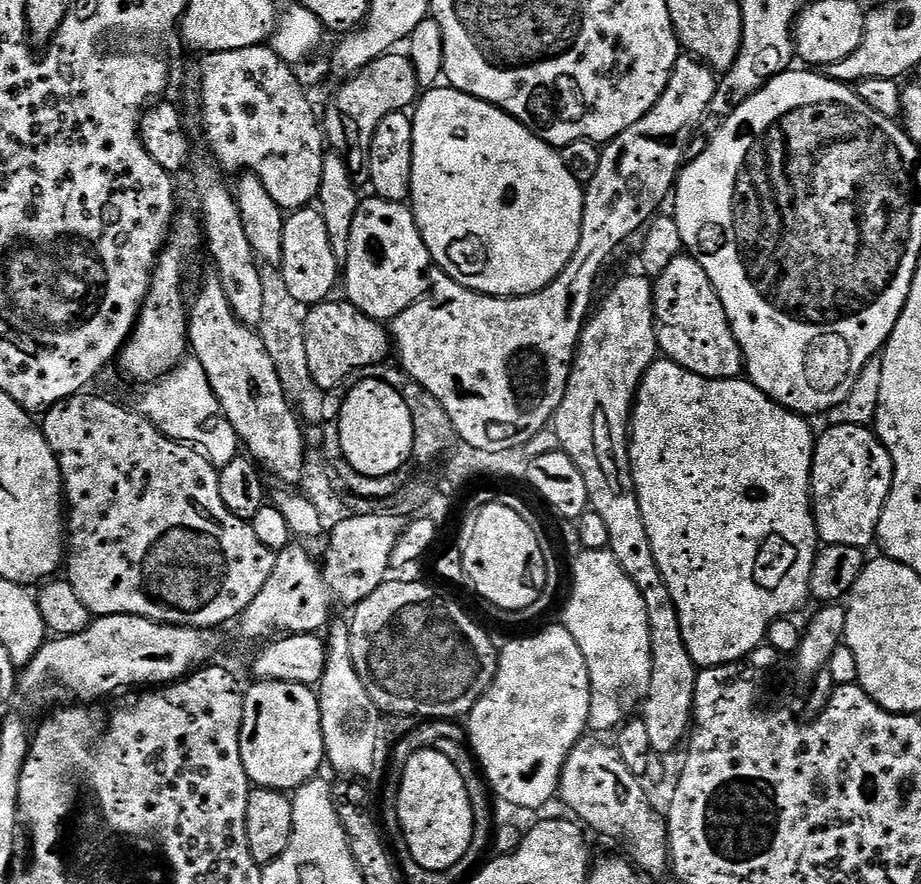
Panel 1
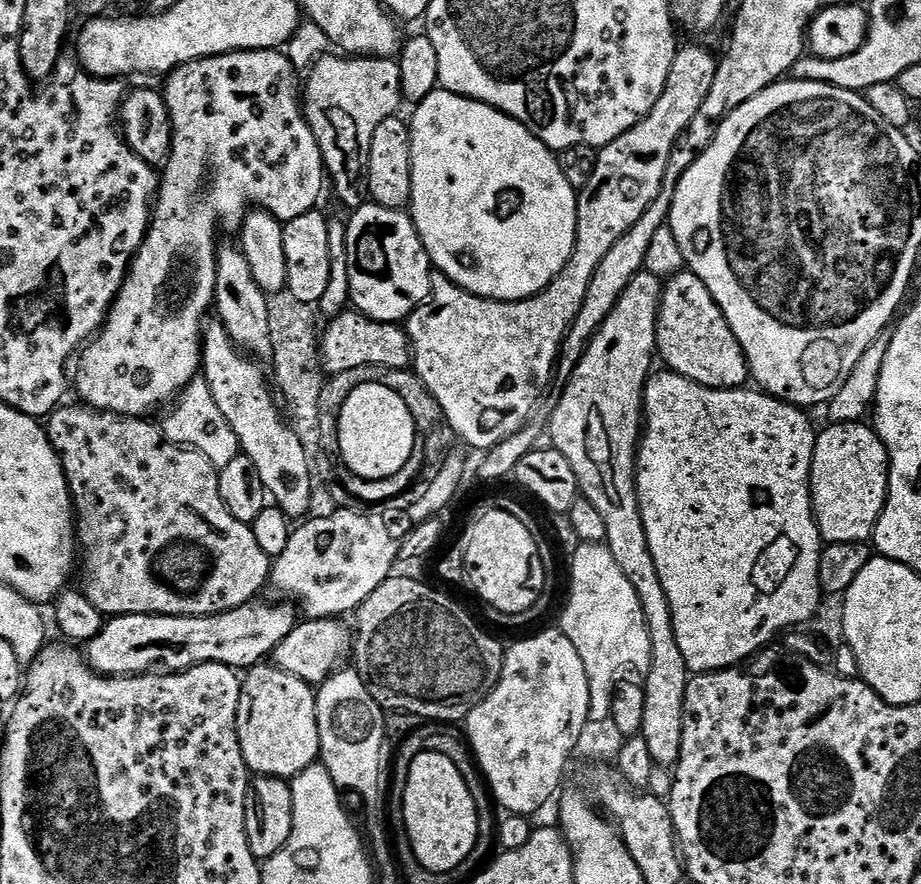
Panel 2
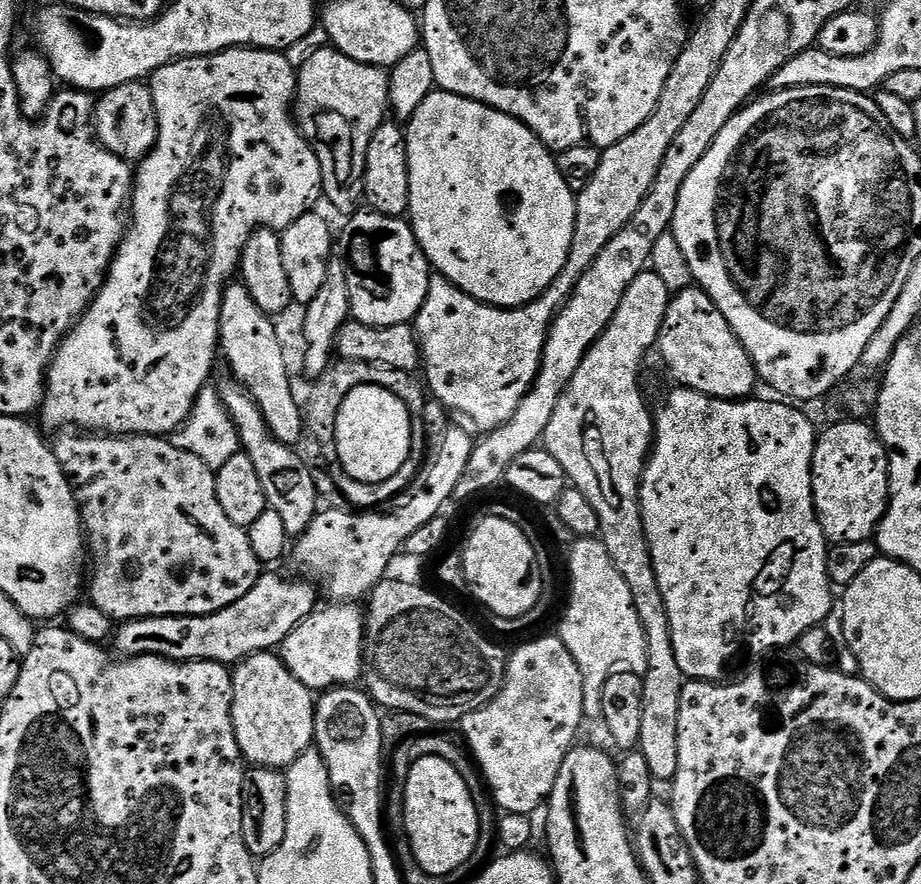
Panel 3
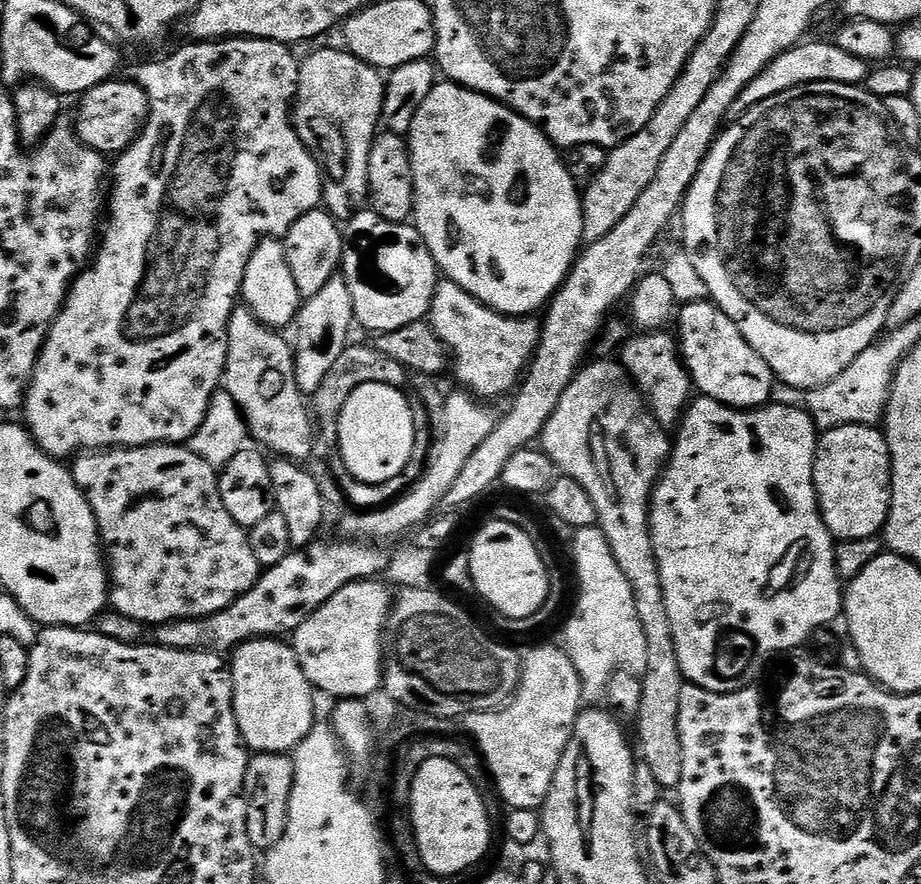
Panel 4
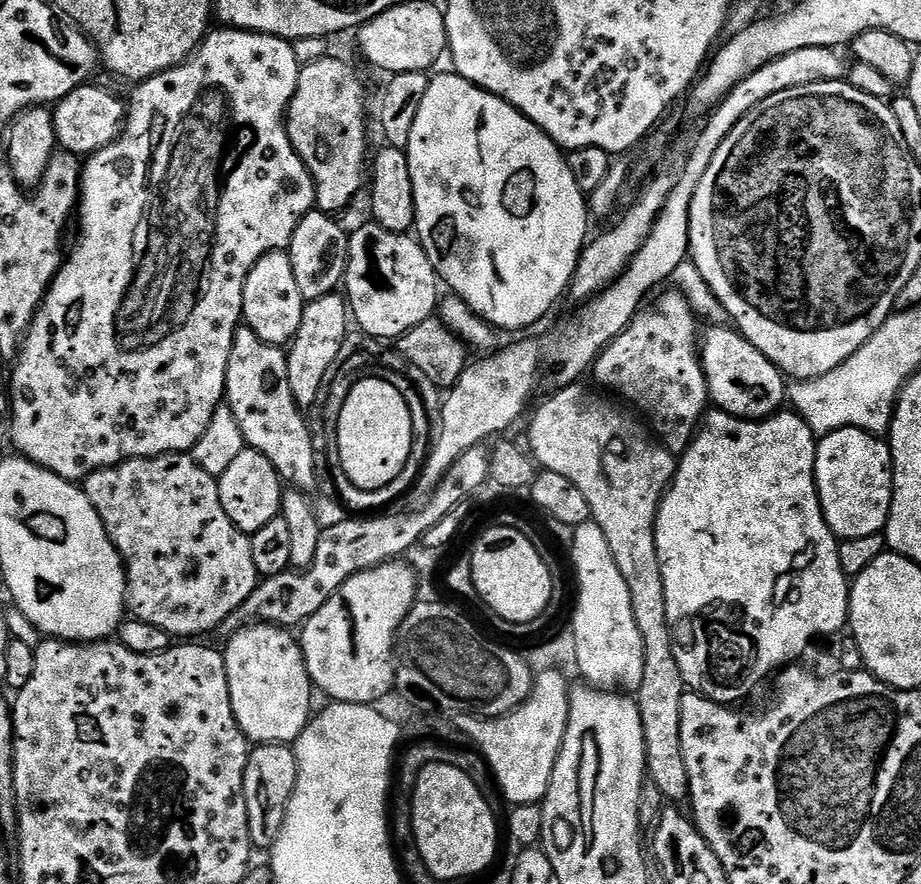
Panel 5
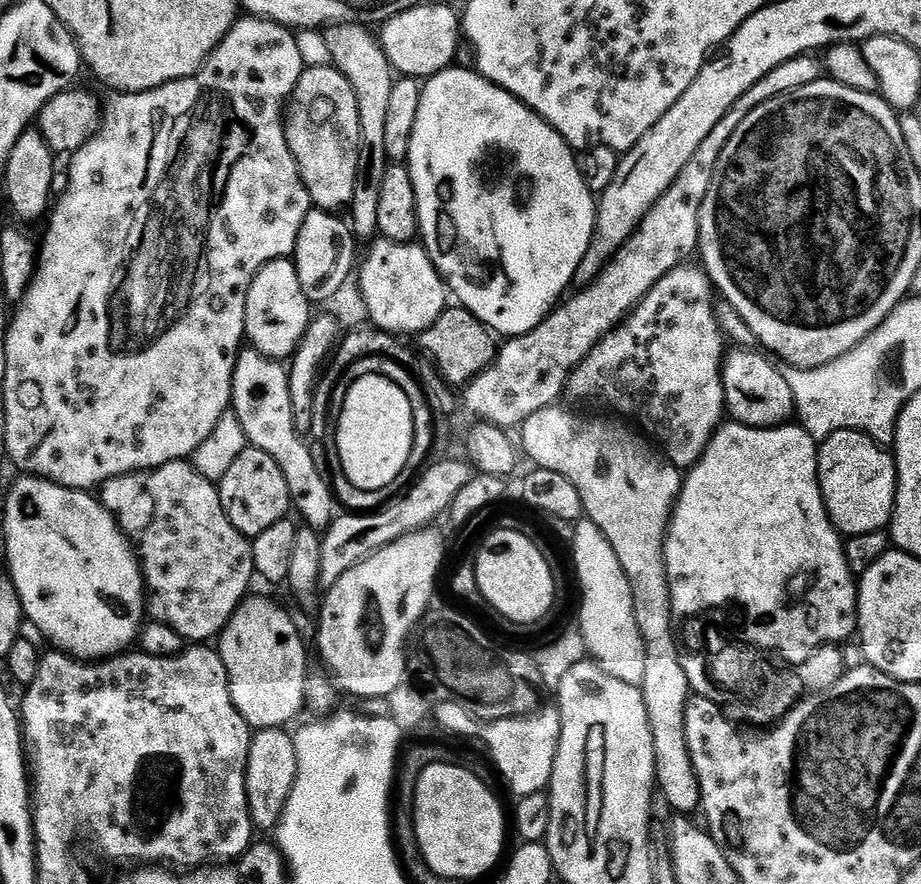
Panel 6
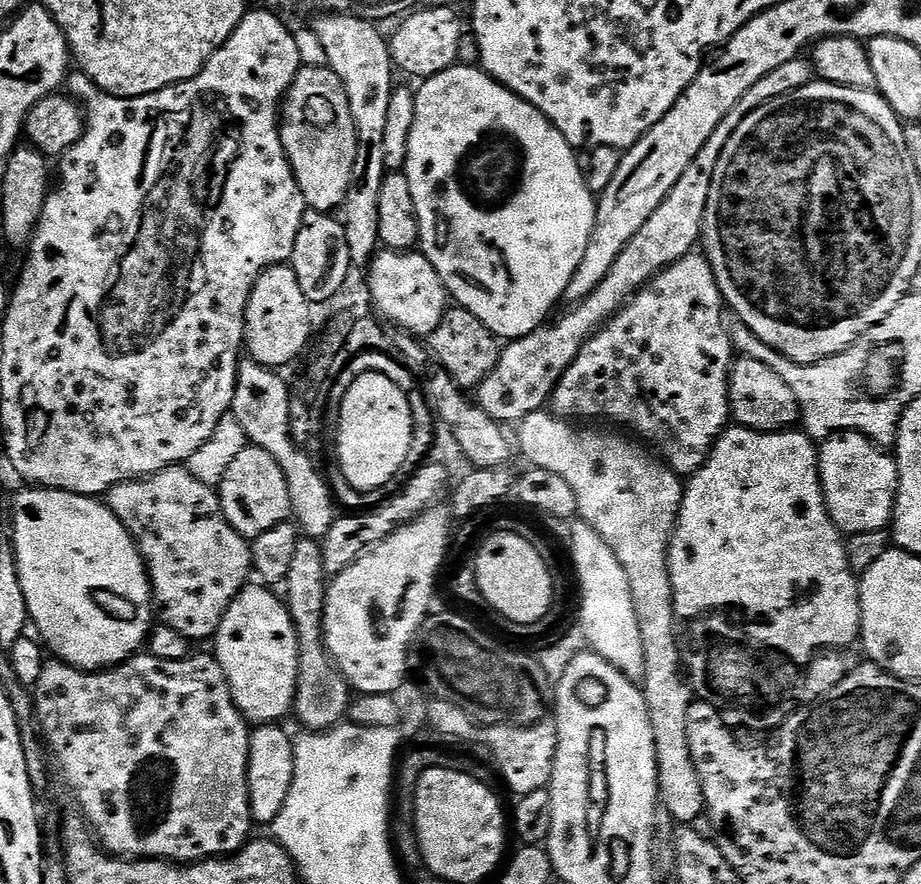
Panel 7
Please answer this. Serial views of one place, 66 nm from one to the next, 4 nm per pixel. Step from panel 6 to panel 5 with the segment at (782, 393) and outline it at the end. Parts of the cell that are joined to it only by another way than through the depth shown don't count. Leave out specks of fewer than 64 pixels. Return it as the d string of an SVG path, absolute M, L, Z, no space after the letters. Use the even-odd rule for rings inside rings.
M708 326L703 329L698 344L702 349L700 364L704 368L704 377L708 383L708 395L711 403L721 412L738 416L741 420L766 420L775 416L786 404L786 377L776 368L743 334L732 326Z

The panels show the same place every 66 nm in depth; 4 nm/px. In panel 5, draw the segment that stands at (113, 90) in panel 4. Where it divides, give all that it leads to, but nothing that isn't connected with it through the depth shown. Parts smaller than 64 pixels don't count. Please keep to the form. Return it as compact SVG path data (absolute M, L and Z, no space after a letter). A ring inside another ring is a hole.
M89 82L81 88L75 88L66 98L57 100L52 108L53 129L56 131L56 143L63 151L77 158L87 158L93 152L110 146L124 130L126 119L125 101L120 101L112 92L104 88L95 88Z

